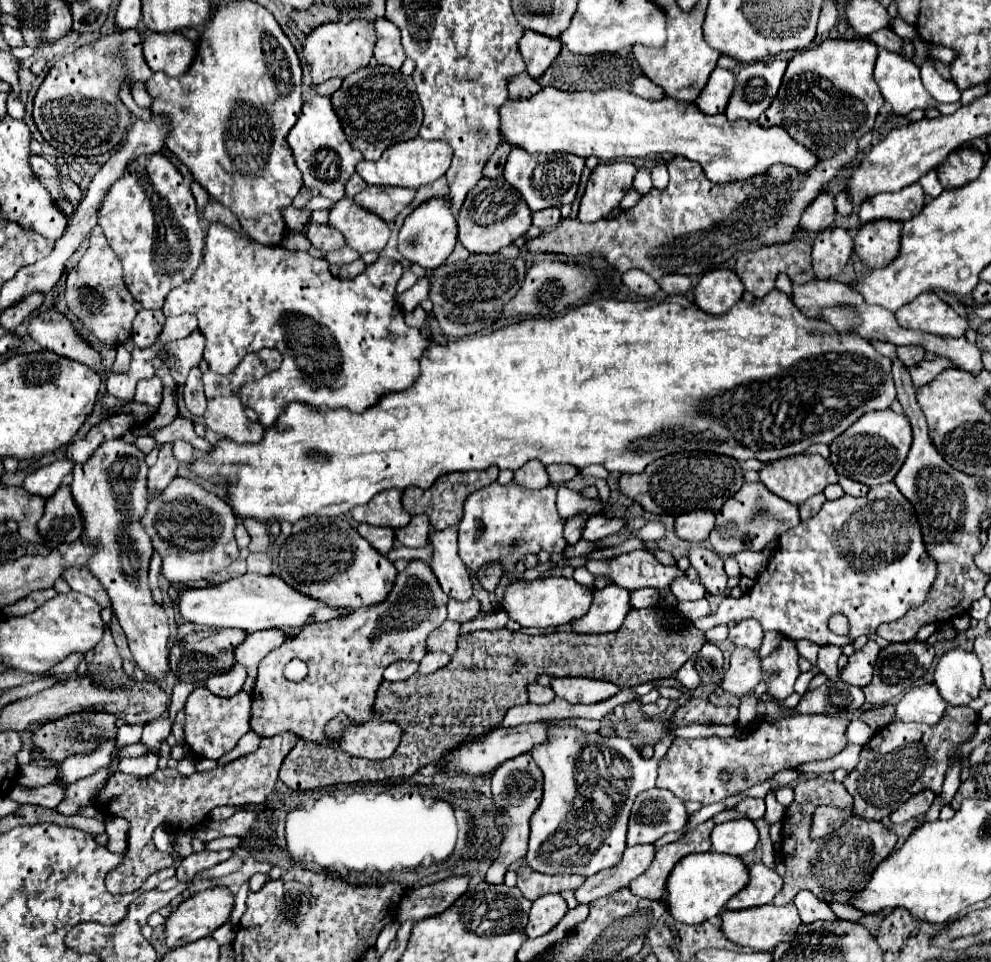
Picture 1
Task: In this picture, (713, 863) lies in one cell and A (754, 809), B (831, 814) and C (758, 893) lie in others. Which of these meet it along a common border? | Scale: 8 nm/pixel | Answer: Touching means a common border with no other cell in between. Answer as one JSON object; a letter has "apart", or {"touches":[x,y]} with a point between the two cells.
{"A":"apart","B":"apart","C":{"touches":[740,890]}}

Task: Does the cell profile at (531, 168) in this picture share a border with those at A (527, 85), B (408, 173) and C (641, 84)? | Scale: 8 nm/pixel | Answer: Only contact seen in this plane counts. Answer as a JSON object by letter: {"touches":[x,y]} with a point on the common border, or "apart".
{"A":"apart","B":"apart","C":"apart"}

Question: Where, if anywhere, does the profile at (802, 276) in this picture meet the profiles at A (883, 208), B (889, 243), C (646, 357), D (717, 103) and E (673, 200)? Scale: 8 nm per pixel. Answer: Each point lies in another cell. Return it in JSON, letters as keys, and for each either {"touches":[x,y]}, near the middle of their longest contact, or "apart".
{"A":"apart","B":"apart","C":{"touches":[765,295]},"D":"apart","E":{"touches":[765,245]}}

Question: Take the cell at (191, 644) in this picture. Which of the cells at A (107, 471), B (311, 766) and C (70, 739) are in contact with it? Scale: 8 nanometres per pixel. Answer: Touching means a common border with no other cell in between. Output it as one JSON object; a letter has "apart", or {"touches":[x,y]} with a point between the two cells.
{"A":{"touches":[167,660]},"B":"apart","C":"apart"}

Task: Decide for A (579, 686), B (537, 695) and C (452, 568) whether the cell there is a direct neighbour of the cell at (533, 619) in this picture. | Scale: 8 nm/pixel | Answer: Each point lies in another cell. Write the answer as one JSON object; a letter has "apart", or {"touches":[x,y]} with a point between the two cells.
{"A":"apart","B":"apart","C":"apart"}

